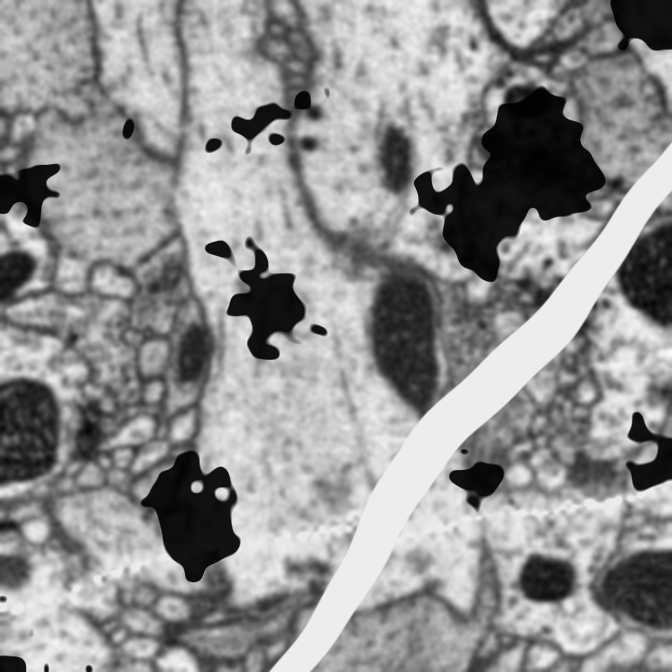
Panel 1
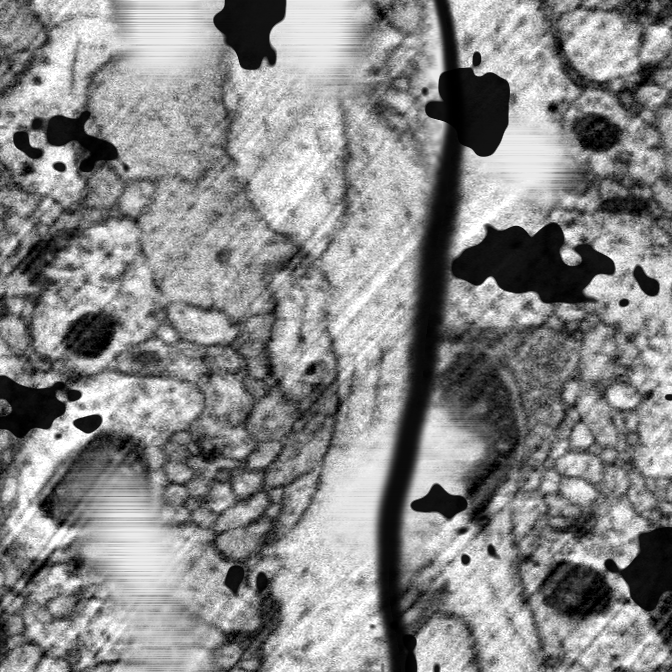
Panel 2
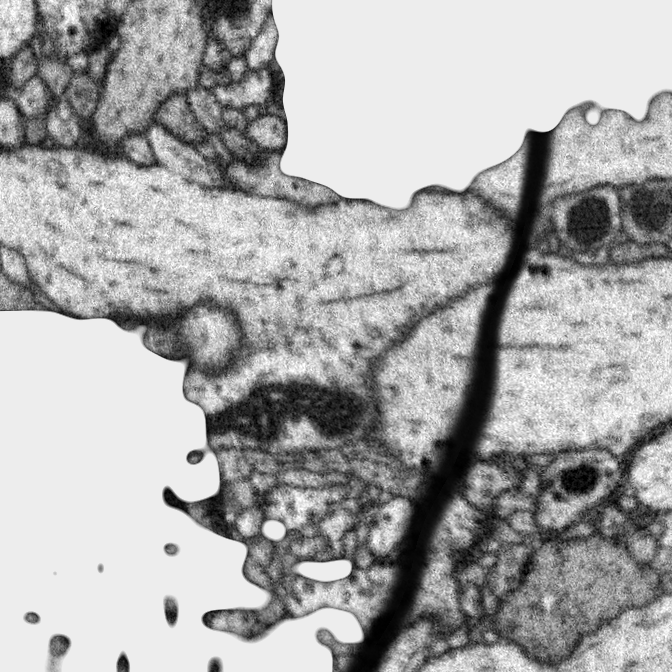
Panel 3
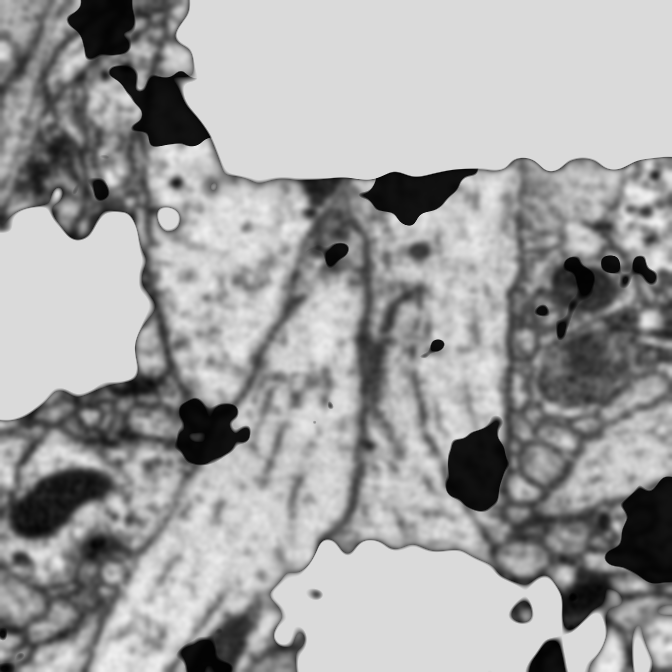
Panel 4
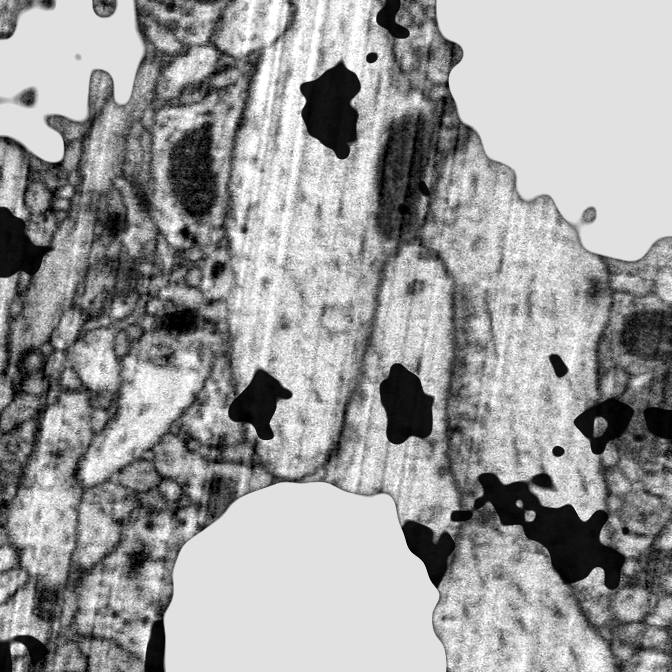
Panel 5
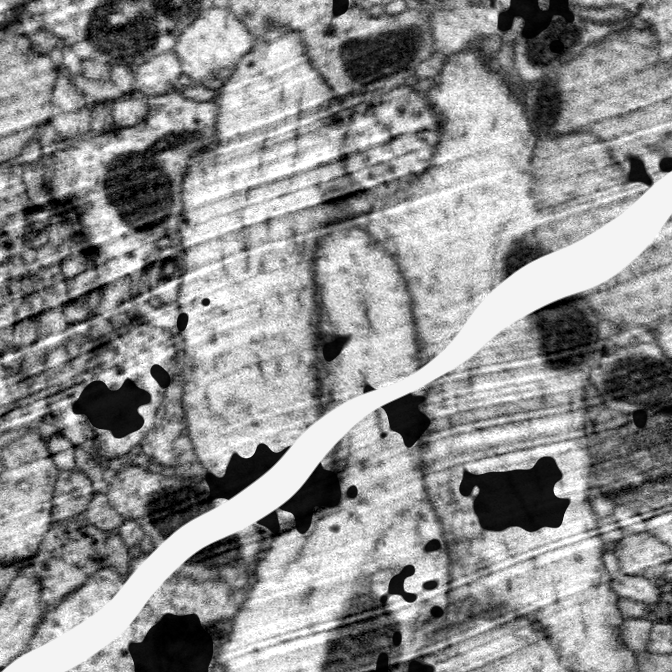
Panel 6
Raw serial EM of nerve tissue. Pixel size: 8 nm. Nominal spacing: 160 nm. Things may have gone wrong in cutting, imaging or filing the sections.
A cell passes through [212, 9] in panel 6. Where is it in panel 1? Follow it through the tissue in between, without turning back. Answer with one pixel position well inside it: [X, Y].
[522, 8]

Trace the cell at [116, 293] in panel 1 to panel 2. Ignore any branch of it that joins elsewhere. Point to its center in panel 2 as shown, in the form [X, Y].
[199, 327]

